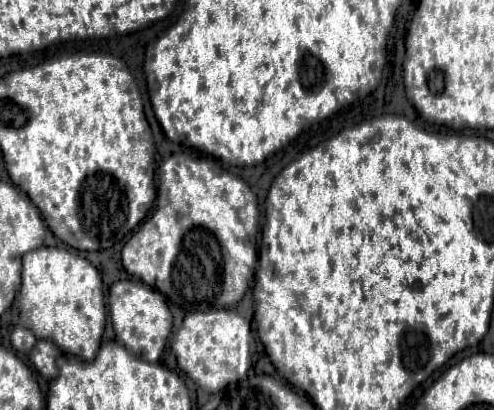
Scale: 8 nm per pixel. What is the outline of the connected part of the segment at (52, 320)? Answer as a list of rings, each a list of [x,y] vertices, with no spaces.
[[[40,246],[22,256],[22,285],[18,292],[20,324],[36,334],[36,338],[54,342],[62,352],[80,356],[82,360],[92,360],[100,348],[100,340],[106,326],[106,304],[102,292],[102,276],[100,272],[82,256],[72,254],[62,248]]]

